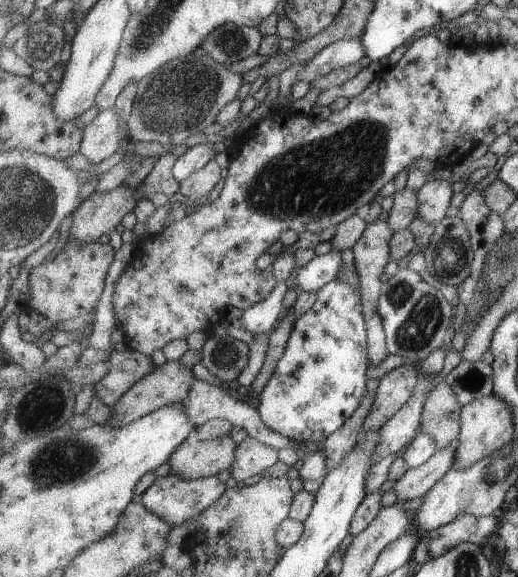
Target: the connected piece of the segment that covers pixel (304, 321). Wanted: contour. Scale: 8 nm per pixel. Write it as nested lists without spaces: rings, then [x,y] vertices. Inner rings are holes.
[[[340,278],[332,280],[328,285],[325,285],[317,291],[318,301],[316,301],[314,307],[304,313],[302,317],[298,318],[295,321],[294,331],[290,335],[288,340],[286,351],[284,355],[280,358],[280,361],[277,363],[276,371],[272,376],[272,379],[268,382],[268,385],[262,391],[262,395],[259,397],[259,405],[257,410],[260,412],[262,421],[265,425],[268,425],[272,431],[296,441],[296,443],[319,443],[322,444],[325,439],[328,439],[335,431],[338,431],[344,423],[348,421],[355,414],[356,409],[364,403],[366,399],[366,383],[368,383],[368,367],[370,367],[370,361],[368,357],[368,332],[367,332],[367,319],[364,317],[364,306],[362,303],[361,288],[356,289],[344,281],[340,281]]]

